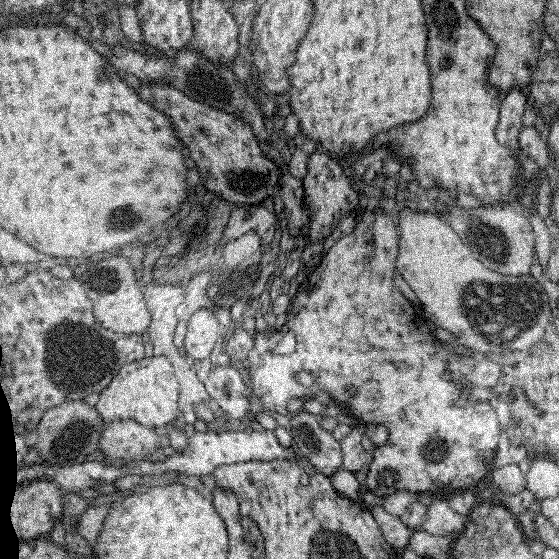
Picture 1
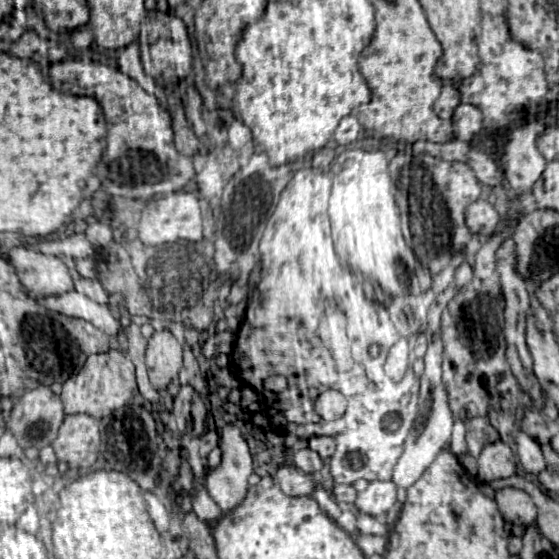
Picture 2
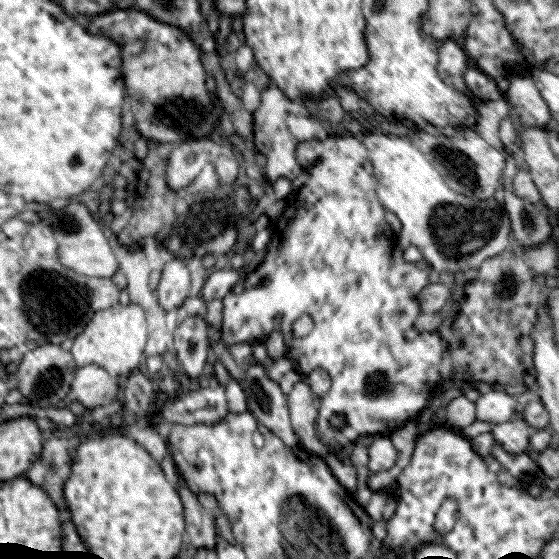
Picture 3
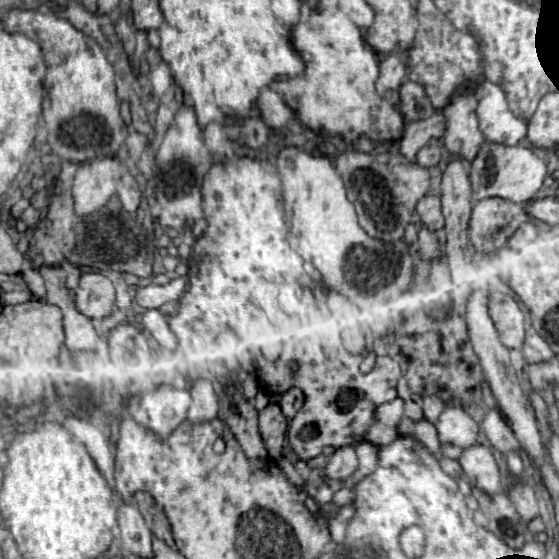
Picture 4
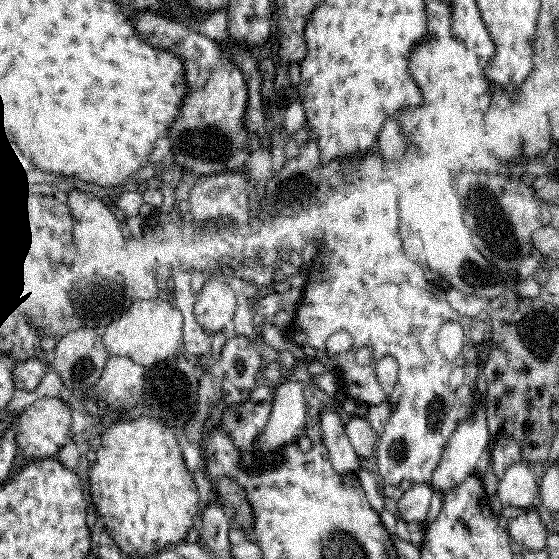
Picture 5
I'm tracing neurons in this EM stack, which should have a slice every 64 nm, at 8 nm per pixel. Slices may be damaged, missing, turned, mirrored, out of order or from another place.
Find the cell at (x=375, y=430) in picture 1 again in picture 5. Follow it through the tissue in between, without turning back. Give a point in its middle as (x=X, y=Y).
(x=378, y=418)

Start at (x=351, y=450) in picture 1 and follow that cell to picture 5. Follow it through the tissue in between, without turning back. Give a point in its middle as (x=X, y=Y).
(x=360, y=434)

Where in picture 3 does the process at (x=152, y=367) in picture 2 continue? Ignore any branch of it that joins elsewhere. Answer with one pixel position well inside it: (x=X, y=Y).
(x=173, y=290)

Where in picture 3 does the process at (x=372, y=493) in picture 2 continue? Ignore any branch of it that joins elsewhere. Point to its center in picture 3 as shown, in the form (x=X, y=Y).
(x=382, y=455)

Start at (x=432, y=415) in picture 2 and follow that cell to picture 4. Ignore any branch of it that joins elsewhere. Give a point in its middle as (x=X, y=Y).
(x=388, y=415)

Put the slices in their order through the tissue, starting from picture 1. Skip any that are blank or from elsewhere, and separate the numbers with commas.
1, 3, 4, 5, 2

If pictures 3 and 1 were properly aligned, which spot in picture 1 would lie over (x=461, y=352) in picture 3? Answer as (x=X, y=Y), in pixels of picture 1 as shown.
(x=517, y=420)

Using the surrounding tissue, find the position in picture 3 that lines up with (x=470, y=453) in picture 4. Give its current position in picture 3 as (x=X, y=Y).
(x=504, y=429)

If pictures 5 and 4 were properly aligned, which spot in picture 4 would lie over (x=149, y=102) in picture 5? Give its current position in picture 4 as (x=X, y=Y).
(x=17, y=96)

